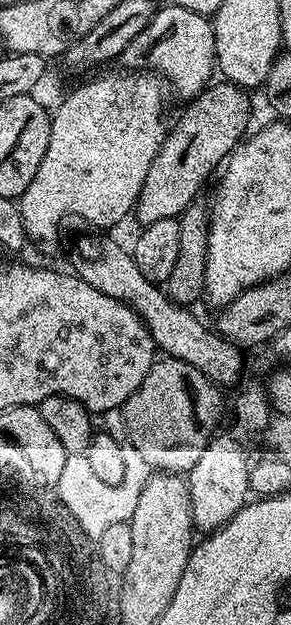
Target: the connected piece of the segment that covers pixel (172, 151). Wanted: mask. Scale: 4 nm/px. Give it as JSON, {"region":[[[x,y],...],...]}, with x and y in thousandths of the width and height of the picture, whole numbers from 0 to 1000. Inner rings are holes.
{"region":[[[759,128],[749,133],[749,138],[708,138],[639,168],[649,171],[612,186],[598,202],[591,197],[533,256],[519,256],[464,331],[464,349],[485,354],[488,363],[533,358],[533,352],[619,350],[622,341],[680,322],[687,310],[677,309],[701,301],[704,290],[749,277],[763,261],[845,219],[859,206],[859,152],[801,131]]]}

